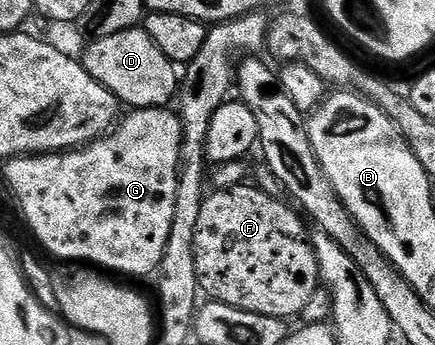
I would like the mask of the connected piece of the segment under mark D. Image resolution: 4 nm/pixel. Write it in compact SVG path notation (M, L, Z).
M142 29L117 32L115 36L106 36L102 40L94 40L85 45L82 61L86 72L98 80L121 104L128 108L145 110L146 108L164 108L168 101L175 99L178 94L178 66L171 62L150 40L150 36Z

